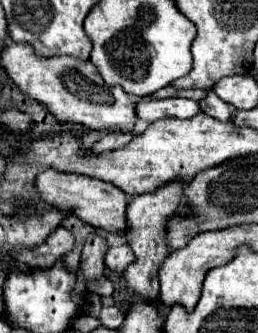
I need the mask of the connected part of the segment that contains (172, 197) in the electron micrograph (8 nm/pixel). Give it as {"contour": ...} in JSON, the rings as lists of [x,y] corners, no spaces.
{"contour":[[[171,182],[155,192],[149,194],[139,194],[135,196],[135,200],[129,202],[127,206],[127,230],[125,230],[125,238],[129,248],[135,254],[135,262],[131,262],[123,276],[127,280],[127,288],[143,298],[149,304],[155,304],[159,300],[159,278],[157,278],[157,270],[163,264],[163,260],[169,254],[169,248],[165,244],[165,226],[169,222],[169,216],[175,212],[175,206],[179,204],[183,186],[179,182]]]}

